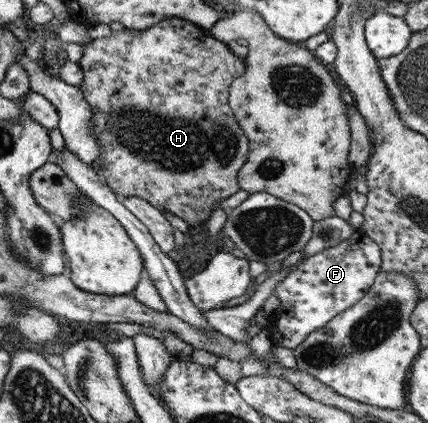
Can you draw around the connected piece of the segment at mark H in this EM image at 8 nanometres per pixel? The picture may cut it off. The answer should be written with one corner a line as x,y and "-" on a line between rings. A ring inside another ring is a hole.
171,16
142,30
139,37
131,37
128,29
124,28
124,31
111,31
109,37
90,39
87,44
82,45
82,55
78,65
82,72
82,80
77,88
83,93
85,102
90,108
89,126
100,148
100,156
96,162
100,166
99,174
116,195
120,198
138,196
157,208
159,212
164,208
184,220
187,225
197,225
205,222
210,212
219,208
218,204
222,200
240,189
236,178
248,153
248,140
235,124
236,120
228,105
228,88
233,79
243,74
245,67
243,59
233,55
226,43
215,40
206,29
201,29
190,21

